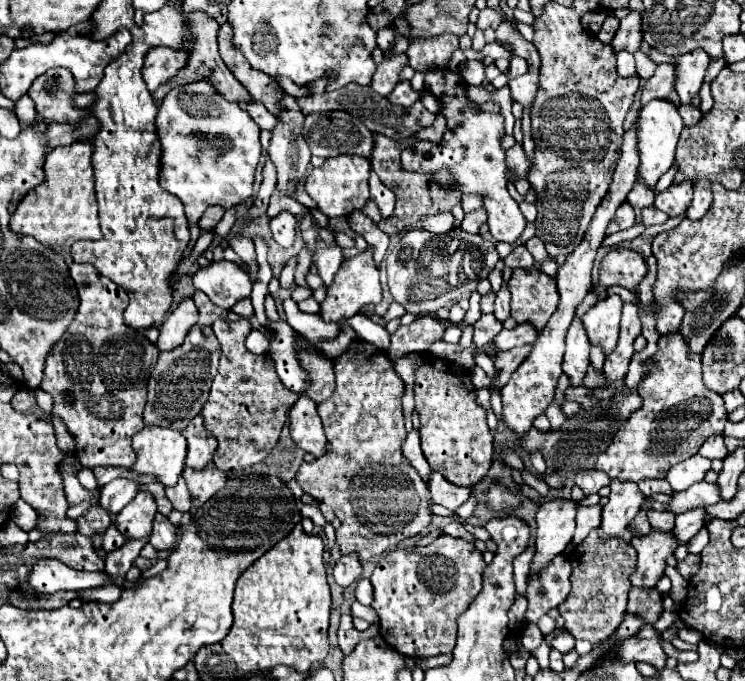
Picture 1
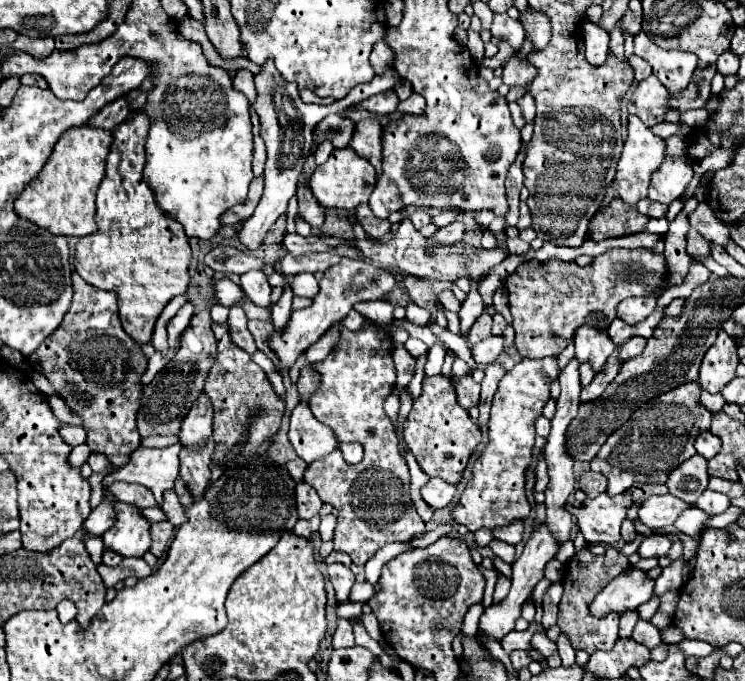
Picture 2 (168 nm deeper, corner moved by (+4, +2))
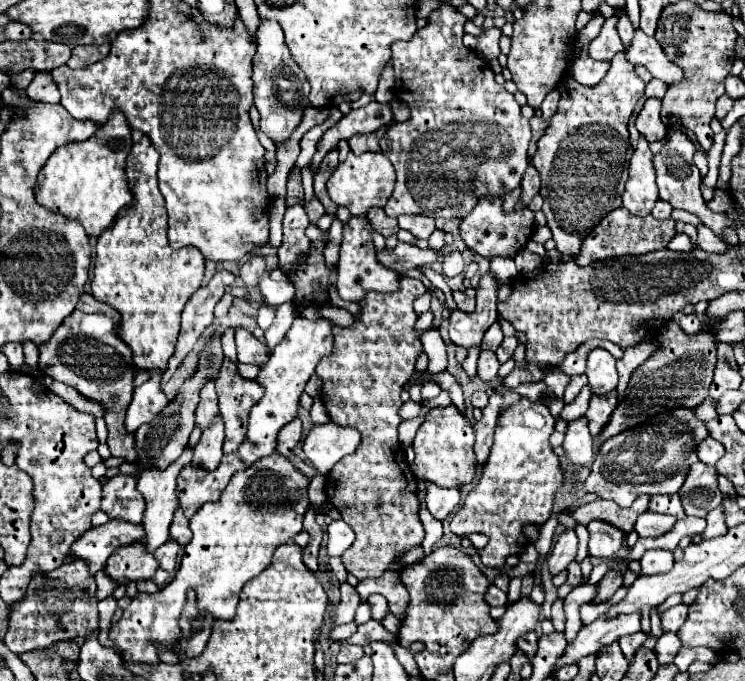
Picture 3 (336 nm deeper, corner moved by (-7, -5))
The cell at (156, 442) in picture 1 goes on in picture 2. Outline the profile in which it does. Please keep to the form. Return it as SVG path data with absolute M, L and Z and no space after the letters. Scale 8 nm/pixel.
M181 444L163 448L163 450L137 448L131 454L127 466L119 468L115 474L111 474L103 480L103 488L115 480L141 484L153 492L157 508L161 508L163 492L171 490L175 478L179 476L179 458L177 458L179 450L181 450Z

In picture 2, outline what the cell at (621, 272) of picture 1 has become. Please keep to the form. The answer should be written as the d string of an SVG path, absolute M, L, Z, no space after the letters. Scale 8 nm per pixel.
M613 248L601 256L597 256L589 266L573 268L573 288L571 290L571 262L561 262L557 258L549 262L525 262L521 264L507 280L505 288L509 294L509 310L513 316L513 328L515 328L515 348L523 358L545 358L545 356L557 356L565 350L569 340L573 340L575 330L583 326L589 318L589 314L597 314L599 328L609 326L617 318L617 306L621 300L629 296L653 296L657 290L667 288L667 262L663 254L655 254L651 250L639 248L639 250L625 250L625 248Z

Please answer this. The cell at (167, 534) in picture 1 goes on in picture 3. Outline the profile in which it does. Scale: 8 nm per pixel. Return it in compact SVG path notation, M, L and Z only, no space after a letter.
M166 541L164 545L160 545L160 549L156 549L154 557L158 559L160 567L166 571L172 571L176 567L176 557L178 557L180 545L176 545L176 541Z

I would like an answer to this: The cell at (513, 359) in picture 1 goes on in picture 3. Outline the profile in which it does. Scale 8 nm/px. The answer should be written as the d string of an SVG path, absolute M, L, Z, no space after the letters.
M496 389L490 395L488 405L482 411L484 413L482 419L474 425L474 429L476 429L476 445L474 445L474 451L476 451L476 463L478 465L482 465L488 459L490 447L492 447L492 441L494 441L496 421L498 421L498 415L500 415L502 405L504 405L504 395L502 395L502 391Z

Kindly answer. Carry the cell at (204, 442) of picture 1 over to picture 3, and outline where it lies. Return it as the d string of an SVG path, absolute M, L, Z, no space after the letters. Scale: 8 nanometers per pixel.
M206 383L200 391L200 403L196 409L196 425L204 431L220 413L218 413L218 395L214 389L214 383Z

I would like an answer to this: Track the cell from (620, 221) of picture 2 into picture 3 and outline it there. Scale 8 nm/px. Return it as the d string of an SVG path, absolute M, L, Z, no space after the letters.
M620 207L620 209L614 209L612 213L608 213L592 229L592 233L584 239L580 255L576 257L576 263L578 265L590 265L592 261L600 261L600 259L622 257L622 255L642 255L642 253L658 251L658 249L664 249L674 235L676 235L676 231L674 231L674 219L658 221L652 215L636 217L636 215L628 213L628 209Z

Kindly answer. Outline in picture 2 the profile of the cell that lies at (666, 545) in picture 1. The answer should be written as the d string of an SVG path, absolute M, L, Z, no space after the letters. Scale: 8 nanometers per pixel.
M641 570L621 574L593 598L589 612L595 618L605 618L607 614L623 614L627 610L635 610L639 604L651 598L653 584L655 582L645 582L645 572Z

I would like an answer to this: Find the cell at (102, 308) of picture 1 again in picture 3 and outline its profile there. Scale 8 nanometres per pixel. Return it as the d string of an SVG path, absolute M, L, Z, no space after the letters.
M84 293L70 317L54 331L52 339L40 345L40 371L52 379L74 387L80 395L96 401L104 409L104 421L108 425L108 447L114 457L122 457L128 463L138 459L134 433L124 429L126 409L134 393L136 365L132 365L132 349L120 341L116 333L120 313L102 301L96 301L90 293Z

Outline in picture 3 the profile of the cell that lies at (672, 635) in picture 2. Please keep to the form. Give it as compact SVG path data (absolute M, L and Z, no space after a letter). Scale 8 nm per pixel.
M664 633L658 643L656 643L656 655L658 655L658 663L664 665L664 663L672 663L678 649L682 647L680 639L676 633Z

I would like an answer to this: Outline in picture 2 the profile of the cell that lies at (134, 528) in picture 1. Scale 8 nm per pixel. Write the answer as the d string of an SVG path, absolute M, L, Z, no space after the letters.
M121 504L121 510L117 512L117 522L111 530L103 534L103 544L107 550L117 552L119 556L133 556L141 558L149 546L149 522L139 518L139 510L129 504Z

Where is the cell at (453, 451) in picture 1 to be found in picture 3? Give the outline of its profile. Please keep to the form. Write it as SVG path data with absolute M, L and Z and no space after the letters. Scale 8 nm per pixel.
M456 405L430 409L412 443L416 451L412 473L416 475L416 479L424 477L442 487L460 487L472 483L476 475L474 439L476 439L474 425L468 421L466 415L458 411Z

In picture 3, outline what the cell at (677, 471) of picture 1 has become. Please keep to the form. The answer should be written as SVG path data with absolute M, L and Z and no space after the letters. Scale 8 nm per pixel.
M694 463L678 495L682 499L686 515L706 517L708 511L722 503L716 469L704 463Z

